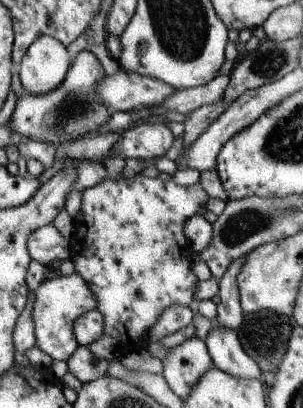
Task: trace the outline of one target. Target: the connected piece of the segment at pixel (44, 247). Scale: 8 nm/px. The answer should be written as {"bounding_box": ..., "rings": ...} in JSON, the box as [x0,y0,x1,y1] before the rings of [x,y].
{"bounding_box":[25,224,70,266],"rings":[[[51,224],[31,232],[25,246],[30,260],[43,266],[70,257],[70,240],[65,240]]]}

